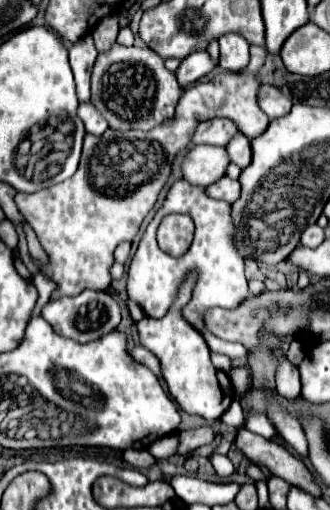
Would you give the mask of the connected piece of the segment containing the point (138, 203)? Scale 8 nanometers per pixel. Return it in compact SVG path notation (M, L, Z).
M252 47L250 63L242 73L218 73L208 83L186 89L176 105L174 117L148 133L138 129L106 129L104 135L86 135L80 167L72 179L44 191L16 193L20 213L26 217L50 257L48 267L40 265L40 269L58 283L58 293L54 291L50 299L76 295L82 289L102 291L112 283L110 267L114 263L114 249L122 241L134 241L144 217L152 211L160 191L172 175L176 155L186 149L198 123L214 117L228 117L250 139L266 131L270 119L256 103L260 89L258 71L264 61L266 49Z

